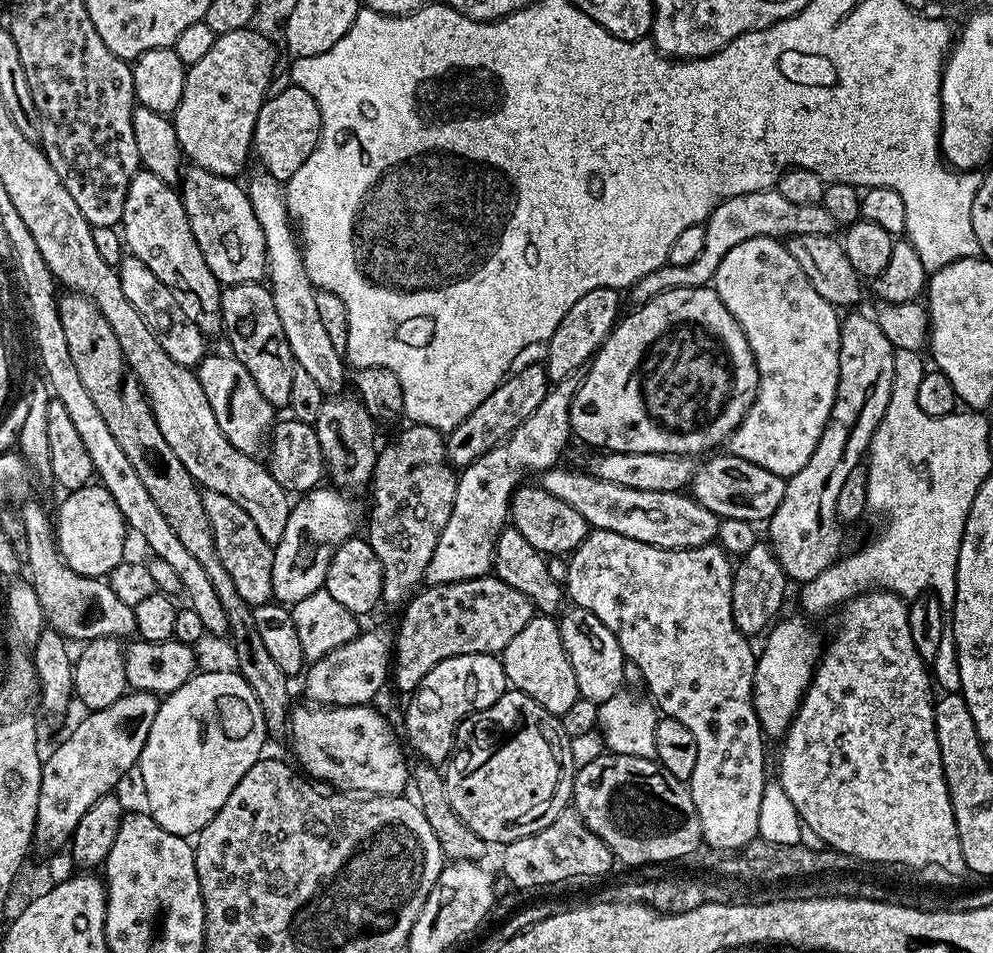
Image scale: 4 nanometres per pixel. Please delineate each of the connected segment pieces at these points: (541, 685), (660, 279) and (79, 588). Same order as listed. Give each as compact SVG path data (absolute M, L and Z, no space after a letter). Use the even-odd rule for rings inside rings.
M533 615L532 620L526 622L526 626L522 626L514 638L510 638L510 646L506 646L502 653L502 663L509 685L525 692L556 717L566 714L567 708L580 699L574 666L570 666L566 646L562 646L559 623L551 615Z
M775 190L763 193L751 192L738 194L726 198L717 208L708 215L704 226L703 246L700 254L690 266L664 265L656 271L651 271L638 283L632 285L628 295L636 304L652 300L658 294L668 291L670 287L707 287L716 277L718 263L739 243L749 241L754 237L770 237L772 239L786 240L789 236L805 236L818 234L819 236L833 235L838 225L830 214L826 214L823 203L810 206L798 206L782 198L782 194ZM760 200L764 200L764 213L760 216ZM760 220L764 224L760 224Z
M28 500L20 508L20 516L24 519L24 544L28 547L26 580L38 596L47 627L72 642L87 642L99 636L131 637L136 631L134 608L118 599L118 594L114 594L107 579L78 574L61 560L54 539L54 528L43 506L36 500Z

